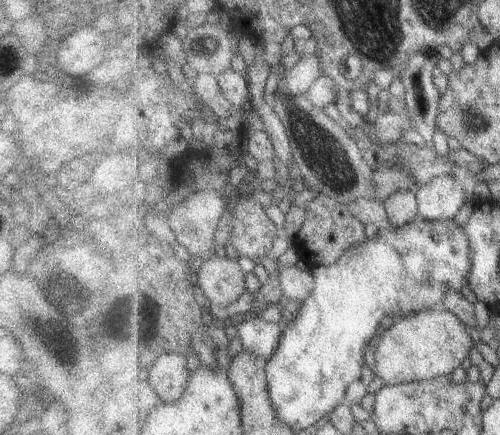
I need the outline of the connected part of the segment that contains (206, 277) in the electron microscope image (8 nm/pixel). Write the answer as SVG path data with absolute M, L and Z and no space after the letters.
M232 258L203 260L196 264L197 285L210 304L226 307L238 300L247 290L246 276L240 264Z

